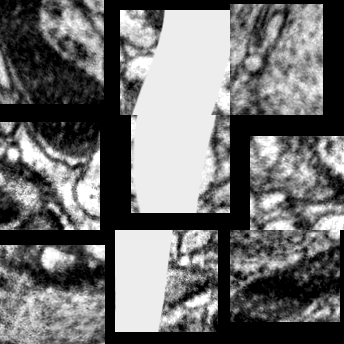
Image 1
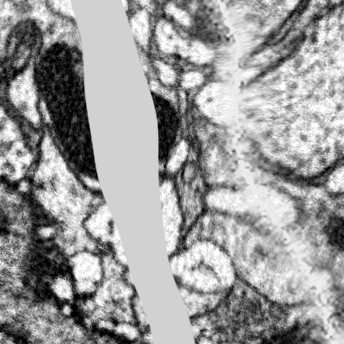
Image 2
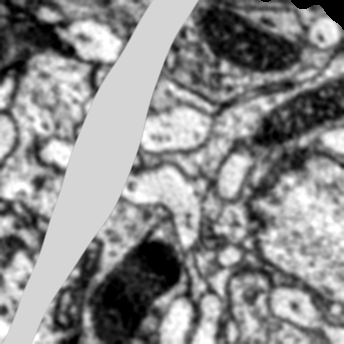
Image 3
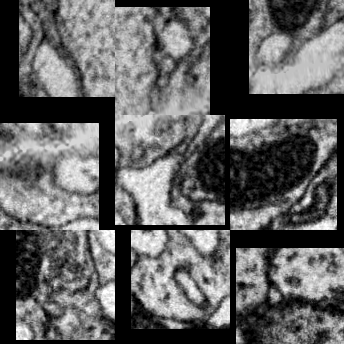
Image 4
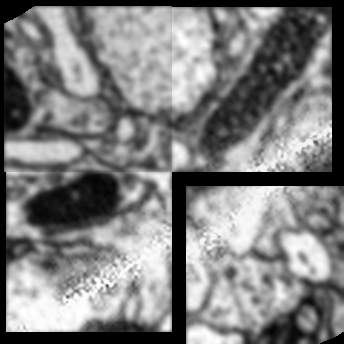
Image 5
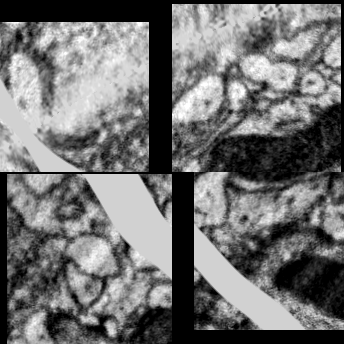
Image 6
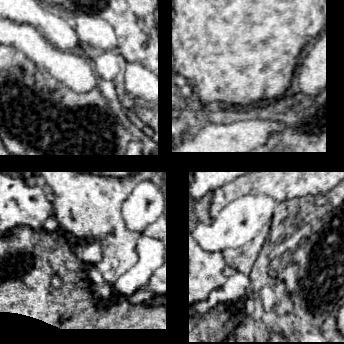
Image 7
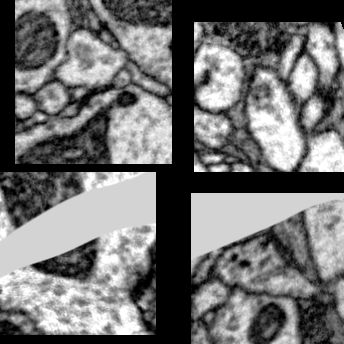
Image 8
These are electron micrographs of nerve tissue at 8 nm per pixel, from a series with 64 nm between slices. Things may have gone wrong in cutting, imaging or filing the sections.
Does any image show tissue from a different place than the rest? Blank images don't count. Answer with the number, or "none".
8

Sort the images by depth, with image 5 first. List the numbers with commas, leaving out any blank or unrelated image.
5, 3, 4, 7, 2, 6, 1

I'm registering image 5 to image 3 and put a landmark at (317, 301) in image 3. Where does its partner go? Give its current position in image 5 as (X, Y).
(83, 45)

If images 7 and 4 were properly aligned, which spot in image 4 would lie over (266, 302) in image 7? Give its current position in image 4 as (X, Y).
(77, 307)

